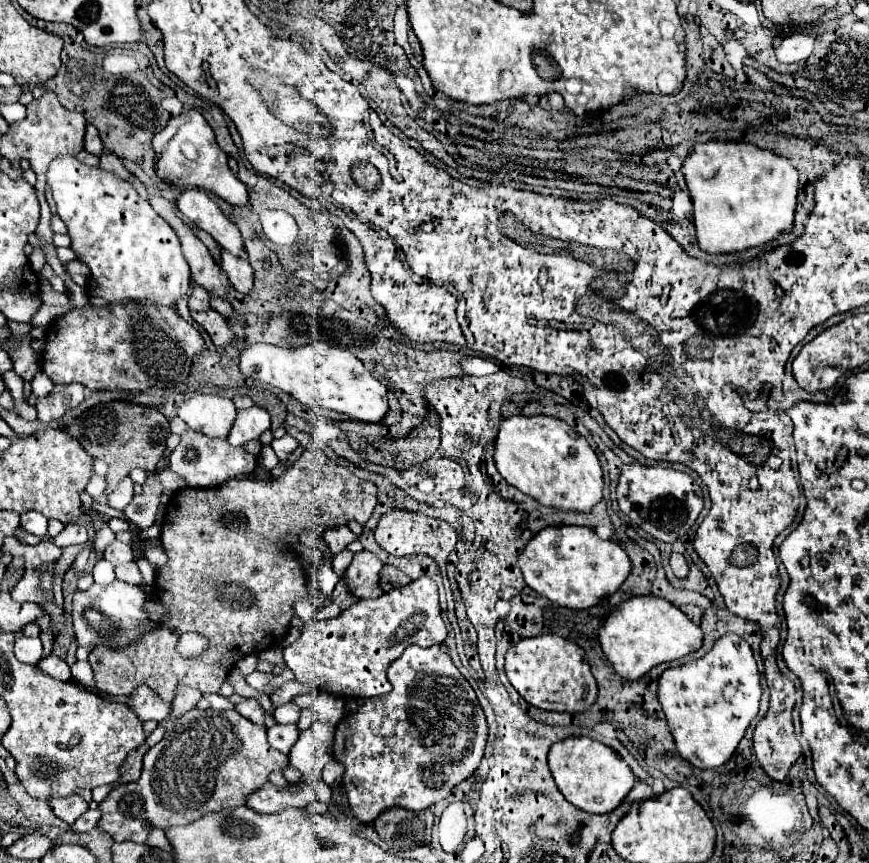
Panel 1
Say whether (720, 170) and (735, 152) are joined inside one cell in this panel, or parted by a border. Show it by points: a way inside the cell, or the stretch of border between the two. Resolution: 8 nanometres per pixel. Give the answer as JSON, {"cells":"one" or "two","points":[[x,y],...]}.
{"cells":"one","points":[[729,162]]}

